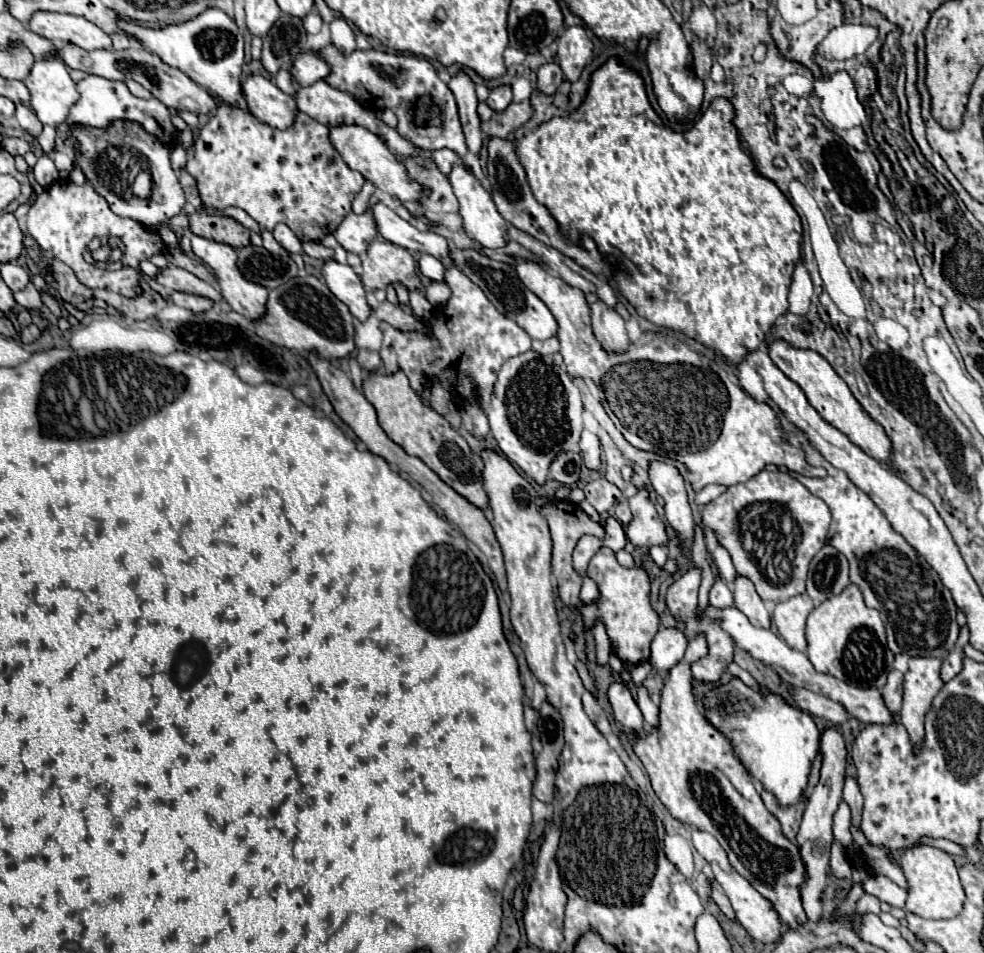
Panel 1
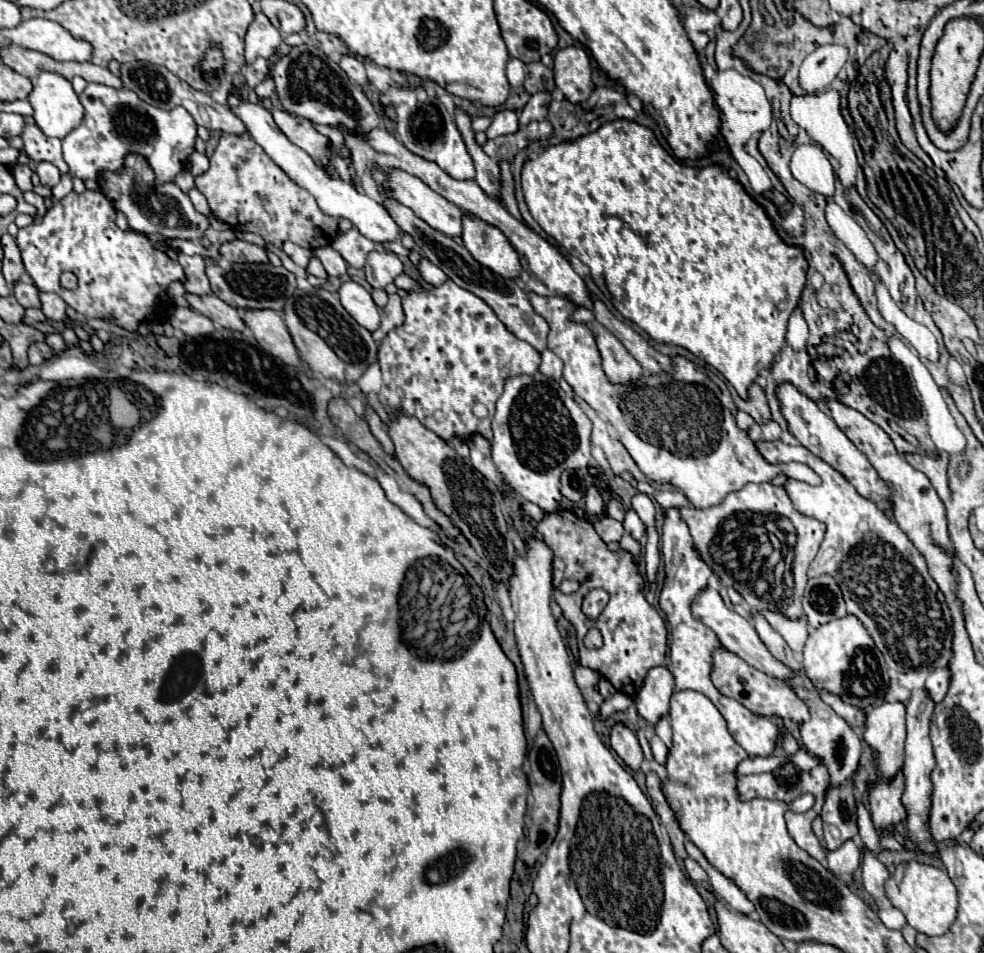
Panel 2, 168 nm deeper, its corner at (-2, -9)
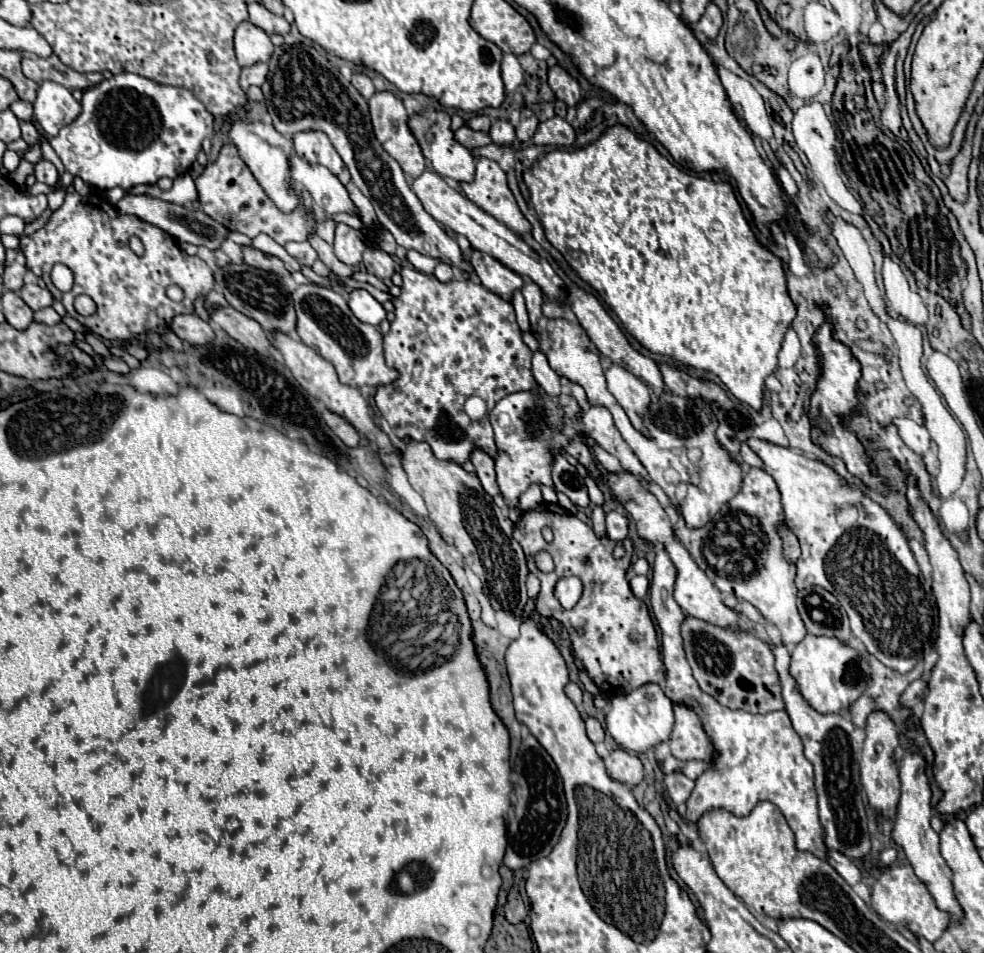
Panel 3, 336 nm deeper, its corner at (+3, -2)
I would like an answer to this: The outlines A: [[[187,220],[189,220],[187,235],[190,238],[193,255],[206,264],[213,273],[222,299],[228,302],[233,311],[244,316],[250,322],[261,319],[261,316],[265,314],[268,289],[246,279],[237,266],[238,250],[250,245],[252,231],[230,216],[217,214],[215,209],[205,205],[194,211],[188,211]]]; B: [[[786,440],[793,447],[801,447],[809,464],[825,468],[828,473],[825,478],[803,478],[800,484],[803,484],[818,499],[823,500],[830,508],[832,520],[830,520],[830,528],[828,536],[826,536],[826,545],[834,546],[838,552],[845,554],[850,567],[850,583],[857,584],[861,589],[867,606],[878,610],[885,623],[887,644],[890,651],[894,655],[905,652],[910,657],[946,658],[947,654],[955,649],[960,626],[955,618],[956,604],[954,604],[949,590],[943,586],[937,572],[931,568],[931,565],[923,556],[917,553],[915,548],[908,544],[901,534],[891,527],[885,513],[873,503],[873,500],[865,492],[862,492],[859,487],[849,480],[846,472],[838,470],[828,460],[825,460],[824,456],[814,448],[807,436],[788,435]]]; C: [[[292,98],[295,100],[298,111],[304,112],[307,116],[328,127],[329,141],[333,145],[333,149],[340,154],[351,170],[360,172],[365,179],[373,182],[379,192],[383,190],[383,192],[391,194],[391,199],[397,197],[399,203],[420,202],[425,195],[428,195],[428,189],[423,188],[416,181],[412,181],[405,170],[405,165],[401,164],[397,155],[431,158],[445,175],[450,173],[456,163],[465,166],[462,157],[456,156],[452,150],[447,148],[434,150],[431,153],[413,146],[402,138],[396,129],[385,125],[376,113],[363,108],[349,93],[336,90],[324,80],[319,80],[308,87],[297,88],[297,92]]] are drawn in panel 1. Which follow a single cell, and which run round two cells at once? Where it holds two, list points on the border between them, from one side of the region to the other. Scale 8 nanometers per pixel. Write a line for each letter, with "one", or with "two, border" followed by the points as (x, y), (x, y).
A: two, border (189, 232), (227, 243), (237, 250)
B: one
C: two, border (328, 127), (340, 123), (359, 123), (378, 135), (396, 155)

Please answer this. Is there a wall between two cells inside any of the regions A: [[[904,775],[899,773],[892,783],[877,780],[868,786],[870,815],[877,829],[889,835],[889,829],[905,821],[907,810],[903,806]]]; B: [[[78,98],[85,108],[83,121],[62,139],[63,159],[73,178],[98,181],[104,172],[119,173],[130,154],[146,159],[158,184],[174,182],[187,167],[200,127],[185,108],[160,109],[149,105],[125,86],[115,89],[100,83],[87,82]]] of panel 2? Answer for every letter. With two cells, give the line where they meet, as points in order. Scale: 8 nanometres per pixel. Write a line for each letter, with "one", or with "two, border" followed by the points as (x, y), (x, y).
A: one
B: one

